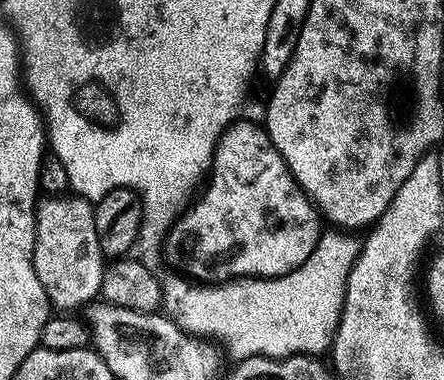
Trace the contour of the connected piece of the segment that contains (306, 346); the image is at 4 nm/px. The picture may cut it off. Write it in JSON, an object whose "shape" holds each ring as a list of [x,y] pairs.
{"shape":[[[352,232],[321,233],[318,244],[298,268],[277,278],[233,278],[231,282],[197,284],[179,273],[163,275],[162,310],[169,320],[201,340],[220,342],[219,349],[232,357],[292,358],[296,354],[320,356],[331,351],[332,341],[342,316],[344,297],[352,265],[360,255],[361,239]]]}

